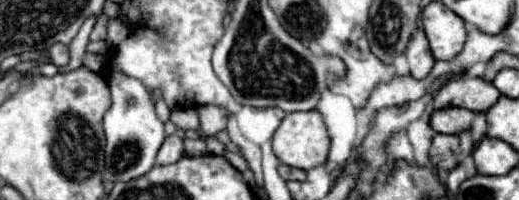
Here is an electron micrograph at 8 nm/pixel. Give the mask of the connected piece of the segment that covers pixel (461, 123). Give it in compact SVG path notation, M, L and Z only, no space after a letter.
M441 109L441 111L431 111L429 125L433 131L443 133L443 135L457 135L463 131L469 131L475 121L475 113L467 109Z

